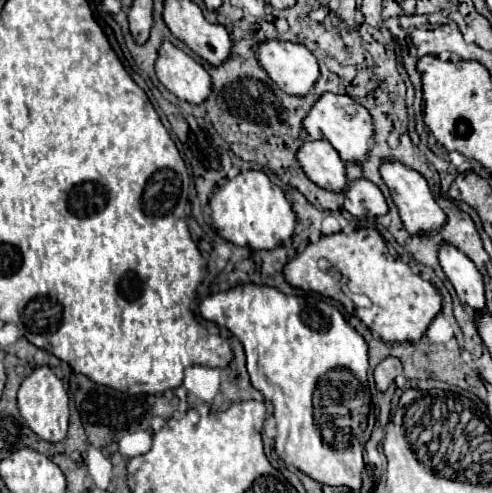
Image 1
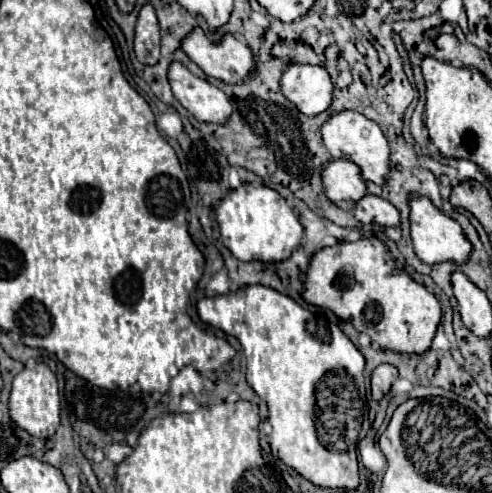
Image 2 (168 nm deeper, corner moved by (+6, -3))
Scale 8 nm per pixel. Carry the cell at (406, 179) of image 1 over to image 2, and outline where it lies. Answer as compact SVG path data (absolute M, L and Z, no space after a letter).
M412 198L410 200L410 232L412 232L412 244L414 250L418 254L418 258L424 264L440 264L440 262L454 262L454 264L466 264L470 260L470 254L474 252L474 248L470 246L470 240L466 238L466 232L462 230L462 226L448 218L446 214L442 214L428 198Z

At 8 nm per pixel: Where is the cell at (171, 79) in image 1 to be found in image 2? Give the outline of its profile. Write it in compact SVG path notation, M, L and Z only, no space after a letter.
M180 62L170 64L168 78L170 78L176 100L198 122L222 124L222 122L230 120L230 114L232 114L230 98L226 98L226 94L220 88L208 84L208 80L194 76Z

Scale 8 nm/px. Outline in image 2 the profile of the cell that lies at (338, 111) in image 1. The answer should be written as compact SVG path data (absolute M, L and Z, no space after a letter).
M344 110L340 114L330 116L330 120L322 126L322 140L334 158L346 158L362 168L362 176L374 184L384 184L390 172L390 148L388 140L384 138L380 126L370 122L366 116Z

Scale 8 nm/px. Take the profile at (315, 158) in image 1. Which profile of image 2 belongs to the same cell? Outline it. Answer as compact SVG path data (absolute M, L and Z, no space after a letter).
M332 160L322 174L326 196L342 210L354 210L356 202L368 194L362 170L350 160Z

